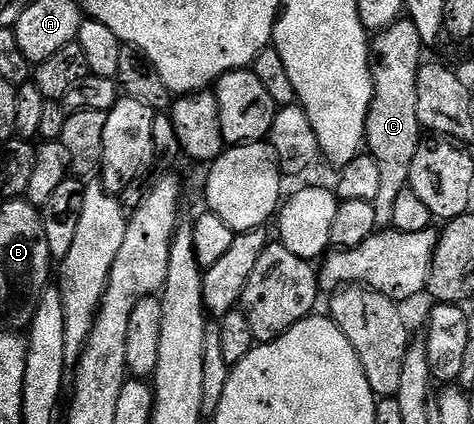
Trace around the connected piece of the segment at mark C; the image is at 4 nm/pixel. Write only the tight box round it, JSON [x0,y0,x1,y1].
[364,17,424,229]

